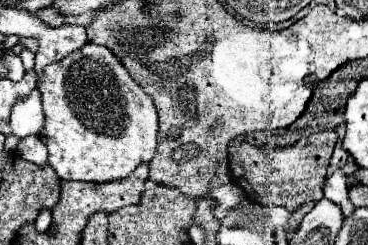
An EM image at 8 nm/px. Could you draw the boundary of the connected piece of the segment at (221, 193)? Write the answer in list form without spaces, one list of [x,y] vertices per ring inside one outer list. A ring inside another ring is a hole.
[[[229,182],[213,189],[209,196],[215,198],[219,203],[215,211],[216,218],[220,220],[227,215],[230,208],[243,200],[244,192],[239,186],[237,186],[237,184]]]

